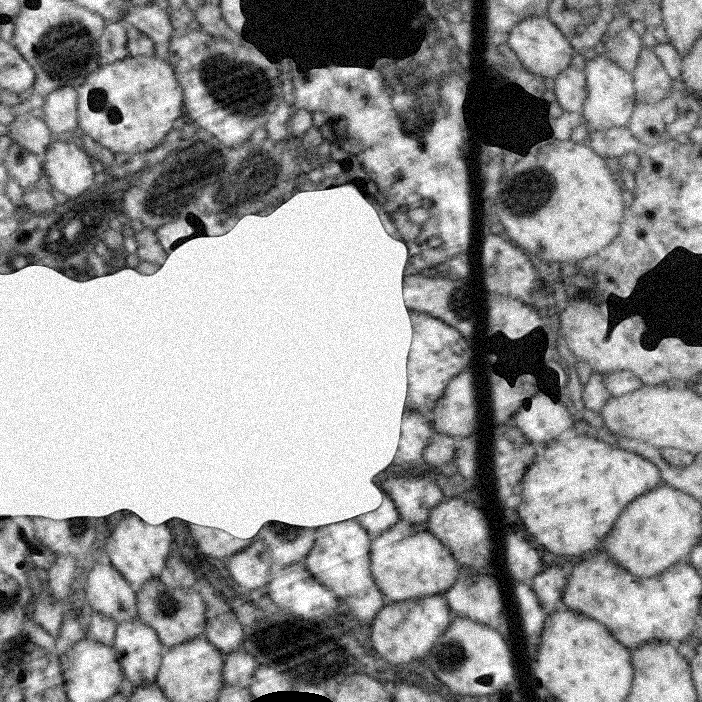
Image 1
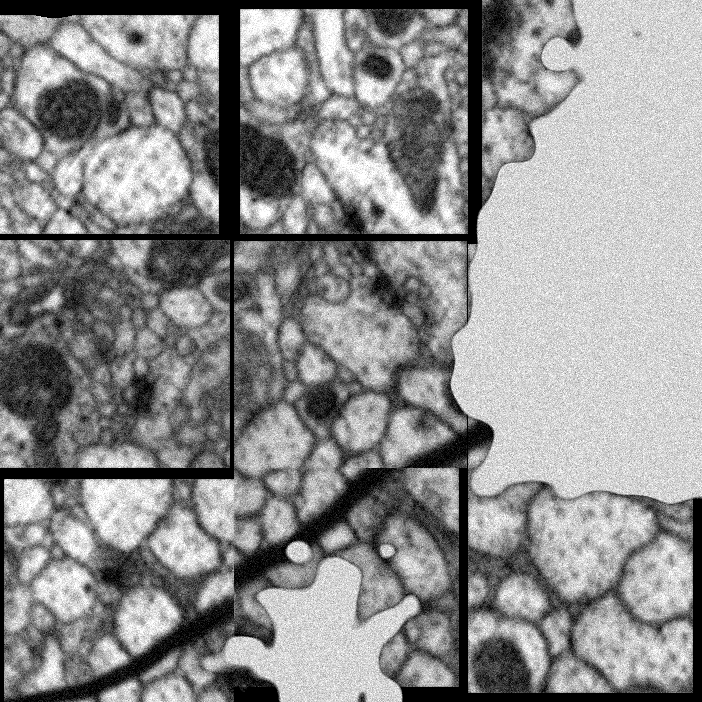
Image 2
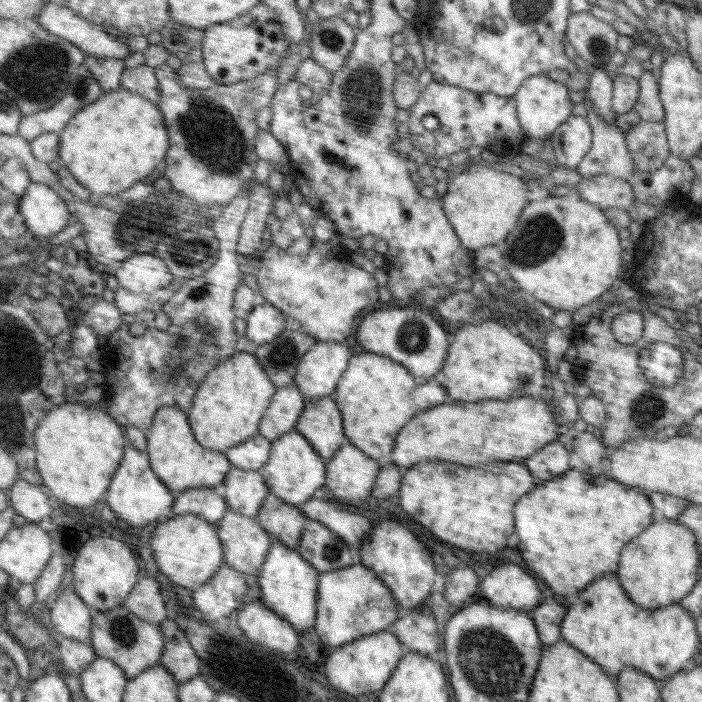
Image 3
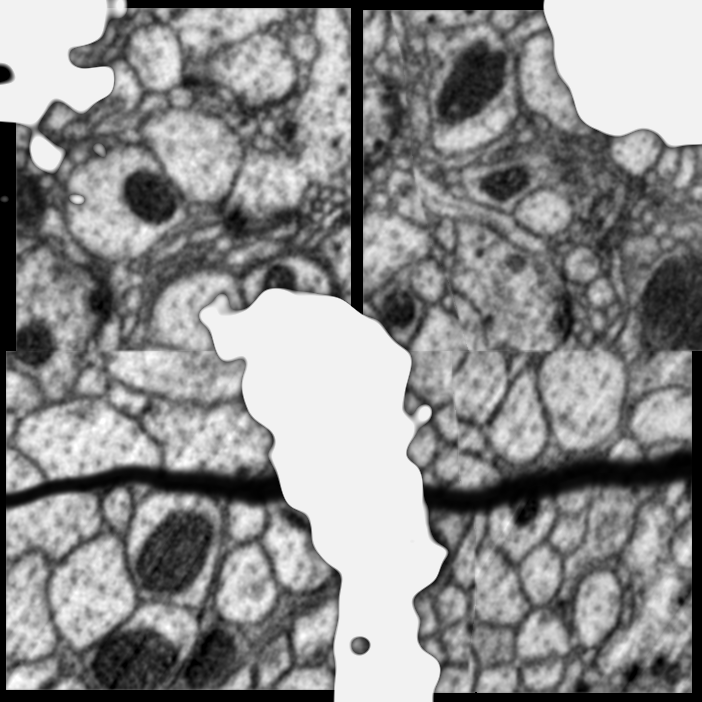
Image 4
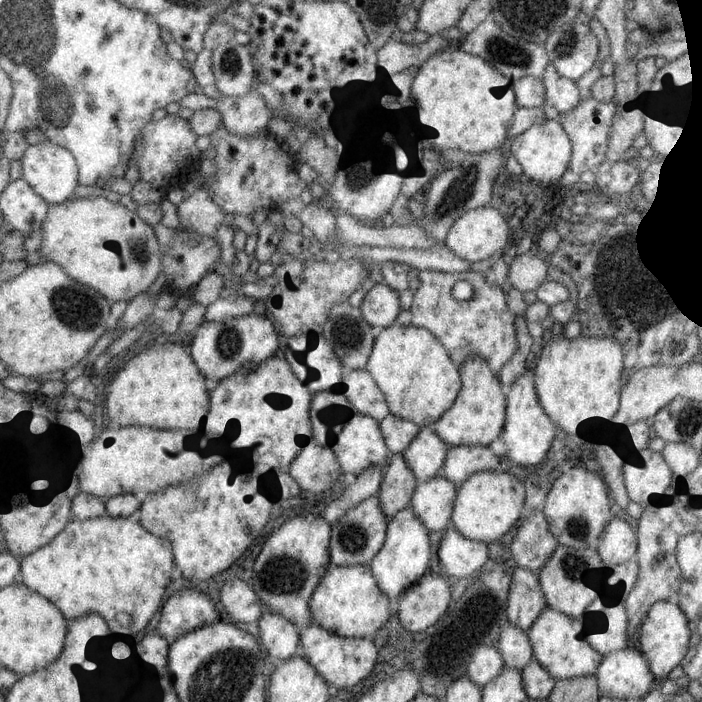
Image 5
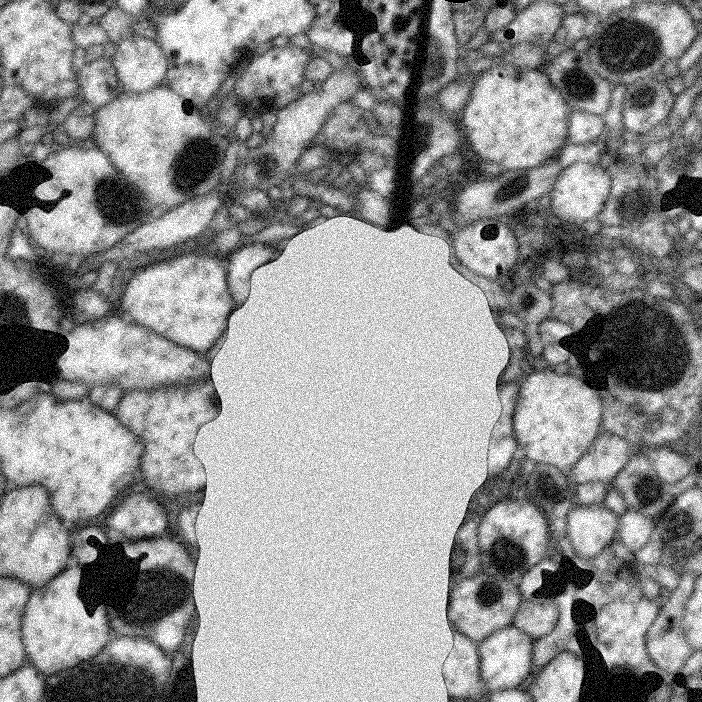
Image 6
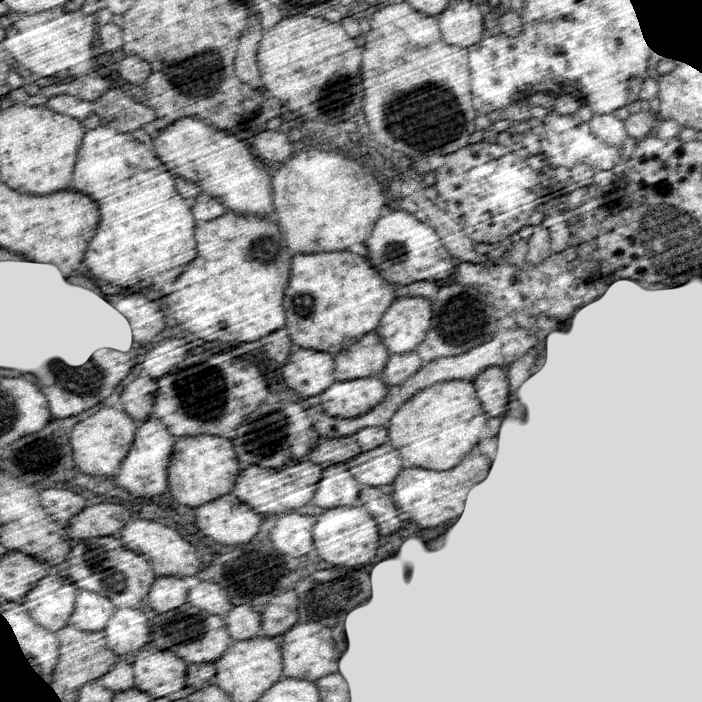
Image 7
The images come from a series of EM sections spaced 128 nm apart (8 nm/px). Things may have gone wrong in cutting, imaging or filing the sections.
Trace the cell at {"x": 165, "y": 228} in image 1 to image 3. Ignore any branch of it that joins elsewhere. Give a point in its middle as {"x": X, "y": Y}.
{"x": 145, "y": 273}

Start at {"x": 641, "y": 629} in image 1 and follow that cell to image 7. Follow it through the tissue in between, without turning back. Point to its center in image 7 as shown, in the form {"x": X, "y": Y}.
{"x": 51, "y": 232}

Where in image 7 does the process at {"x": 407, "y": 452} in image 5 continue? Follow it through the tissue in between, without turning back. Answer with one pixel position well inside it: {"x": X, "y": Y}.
{"x": 378, "y": 466}

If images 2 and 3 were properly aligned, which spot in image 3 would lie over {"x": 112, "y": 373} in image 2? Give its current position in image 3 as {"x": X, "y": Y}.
{"x": 78, "y": 348}

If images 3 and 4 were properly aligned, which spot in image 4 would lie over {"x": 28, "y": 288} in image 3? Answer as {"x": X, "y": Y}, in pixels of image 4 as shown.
{"x": 653, "y": 236}

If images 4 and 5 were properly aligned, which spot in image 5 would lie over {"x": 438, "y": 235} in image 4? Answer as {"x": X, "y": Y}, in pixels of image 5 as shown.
{"x": 380, "y": 285}

